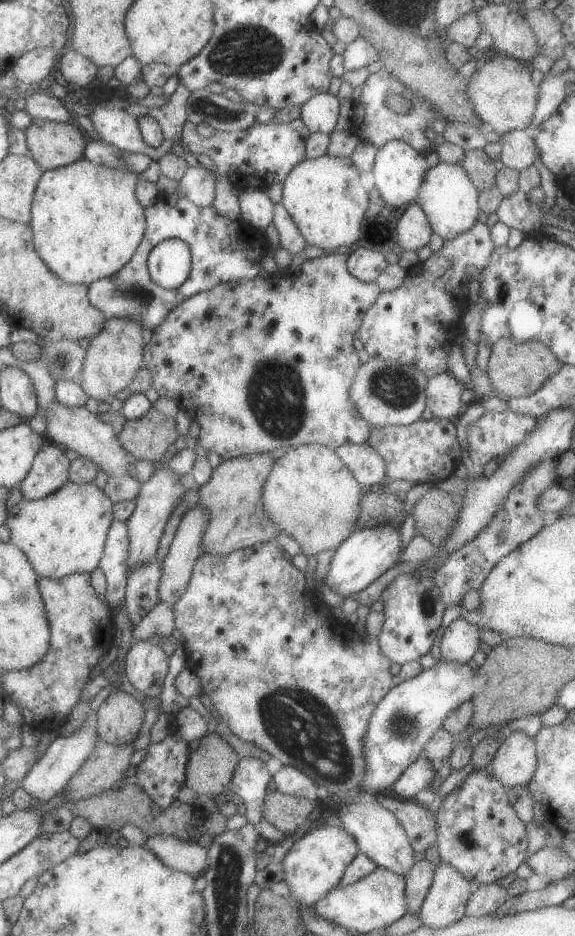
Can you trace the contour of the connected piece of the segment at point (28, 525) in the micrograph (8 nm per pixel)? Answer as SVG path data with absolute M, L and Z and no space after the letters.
M67 481L58 491L42 499L27 500L22 498L17 504L7 507L8 526L12 542L23 549L30 558L38 575L60 579L72 574L90 573L97 568L105 554L106 542L114 523L114 500L95 483L76 483Z

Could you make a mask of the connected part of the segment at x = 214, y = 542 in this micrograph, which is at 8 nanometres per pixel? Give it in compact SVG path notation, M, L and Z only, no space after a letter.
M270 452L223 460L212 474L211 480L201 486L199 502L210 512L210 525L206 530L202 548L212 555L228 555L236 550L273 541L282 528L271 520L263 502L267 479L277 462Z

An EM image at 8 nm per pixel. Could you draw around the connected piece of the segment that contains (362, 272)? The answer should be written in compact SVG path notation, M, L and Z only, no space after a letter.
M359 248L357 252L348 255L348 268L353 276L363 282L377 281L383 271L389 266L385 252L375 248Z

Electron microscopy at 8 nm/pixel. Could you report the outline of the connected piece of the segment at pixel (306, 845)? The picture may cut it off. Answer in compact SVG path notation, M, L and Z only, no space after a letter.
M323 825L295 842L283 859L290 899L301 907L315 905L337 886L346 887L375 872L379 865L361 851L356 838L343 826Z

